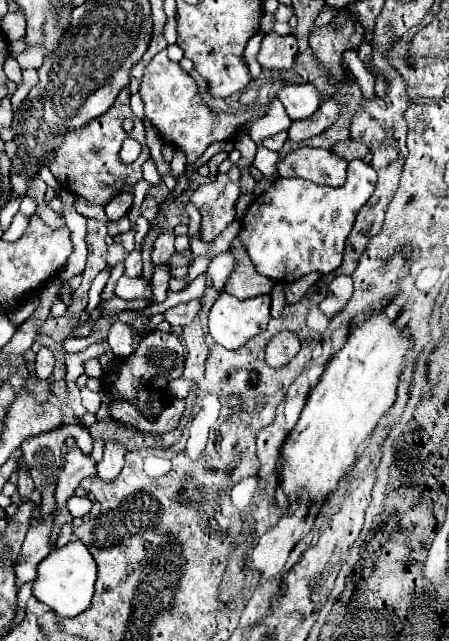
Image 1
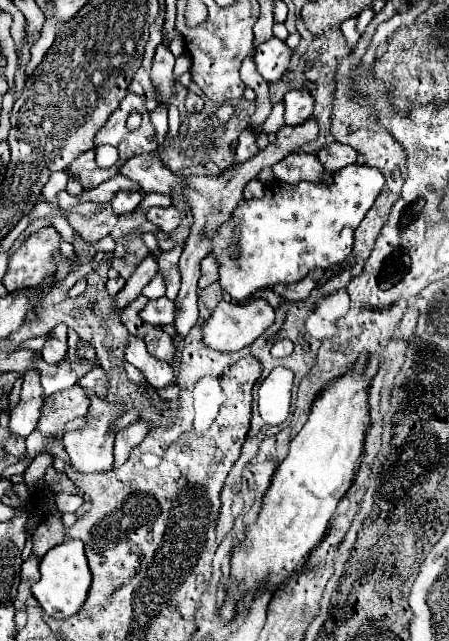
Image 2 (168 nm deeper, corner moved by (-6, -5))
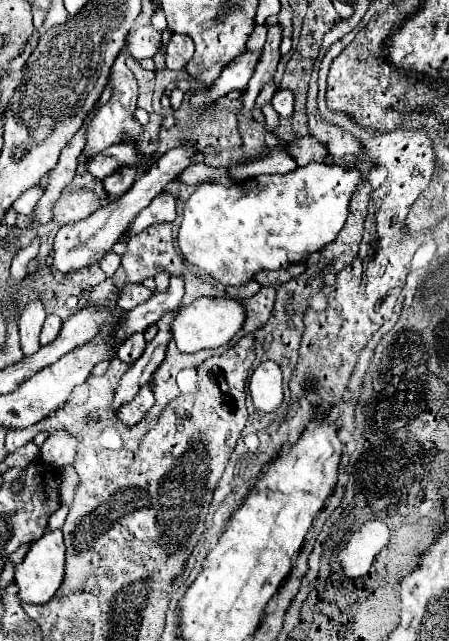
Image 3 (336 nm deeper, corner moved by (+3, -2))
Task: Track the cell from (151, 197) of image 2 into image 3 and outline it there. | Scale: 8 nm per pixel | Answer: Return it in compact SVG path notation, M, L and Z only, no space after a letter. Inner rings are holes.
M180 145L176 149L170 149L168 153L164 153L156 163L154 163L144 175L140 175L134 185L130 187L130 191L120 195L118 199L114 199L112 203L106 203L104 207L100 207L100 211L92 213L88 219L80 221L80 223L70 223L64 225L56 237L54 237L54 261L52 261L52 269L60 271L60 273L68 273L74 269L82 269L88 267L92 263L98 263L100 257L112 249L112 245L124 235L130 223L135 219L136 215L150 204L154 199L154 195L164 191L166 185L174 180L189 165L193 164L194 153L196 153L196 145Z

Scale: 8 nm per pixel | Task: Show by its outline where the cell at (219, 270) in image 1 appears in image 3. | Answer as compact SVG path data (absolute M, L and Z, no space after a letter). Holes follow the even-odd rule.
M308 163L286 175L258 175L230 187L220 183L202 183L184 205L178 247L188 263L206 271L214 281L222 285L244 285L256 271L306 263L312 253L332 243L346 223L350 197L360 183L360 171L342 169L332 163Z

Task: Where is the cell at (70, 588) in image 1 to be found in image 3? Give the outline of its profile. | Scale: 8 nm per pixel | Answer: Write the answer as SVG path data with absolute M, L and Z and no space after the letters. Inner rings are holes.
M48 531L40 539L30 543L30 549L24 557L22 563L14 567L14 583L18 585L18 595L24 603L34 603L42 605L52 599L52 595L58 591L64 579L64 541L62 541L62 531Z

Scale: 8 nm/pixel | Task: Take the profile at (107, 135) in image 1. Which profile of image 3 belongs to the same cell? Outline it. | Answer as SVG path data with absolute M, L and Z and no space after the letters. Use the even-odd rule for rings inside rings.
M122 49L118 53L118 57L114 59L114 63L112 63L112 71L110 71L110 79L108 79L108 87L112 89L112 97L110 97L110 101L104 107L100 107L98 113L94 113L94 117L92 117L90 125L88 125L88 131L86 131L88 143L86 143L86 149L84 149L84 153L88 157L92 157L98 151L104 151L106 147L116 145L120 141L132 141L132 139L136 141L138 135L142 133L142 125L138 121L134 121L134 117L132 117L134 115L134 109L136 109L138 85L136 85L134 75L126 67L124 59L126 59L126 51Z

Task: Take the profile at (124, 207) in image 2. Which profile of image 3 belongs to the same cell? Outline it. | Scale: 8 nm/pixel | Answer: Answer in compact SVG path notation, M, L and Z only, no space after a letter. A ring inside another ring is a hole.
M124 165L120 167L118 171L114 171L112 175L108 175L102 183L104 183L104 189L110 197L120 197L124 195L124 191L128 191L134 183L138 175L138 167L136 165Z

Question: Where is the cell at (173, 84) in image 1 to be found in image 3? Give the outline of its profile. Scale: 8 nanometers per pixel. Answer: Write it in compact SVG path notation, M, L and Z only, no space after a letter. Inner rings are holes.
M142 25L126 35L126 47L132 57L146 59L152 57L162 45L162 35L152 25Z

